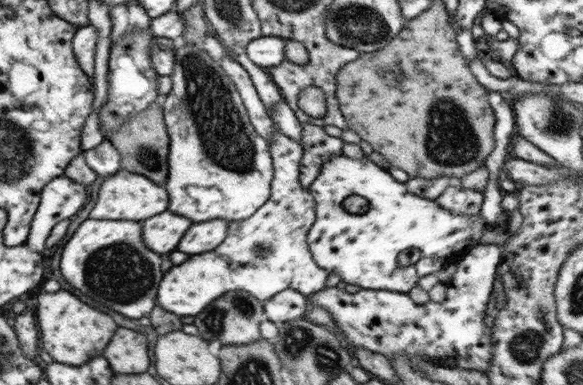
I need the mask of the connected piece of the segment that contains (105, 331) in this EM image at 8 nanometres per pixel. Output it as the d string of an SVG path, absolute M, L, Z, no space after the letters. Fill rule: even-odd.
M59 290L55 294L41 292L37 296L35 314L41 330L43 348L53 356L55 361L71 366L81 366L87 360L101 356L113 332L117 330L117 324L111 320L111 316L99 310L93 310L91 306L83 304L77 296L73 296L67 290Z

